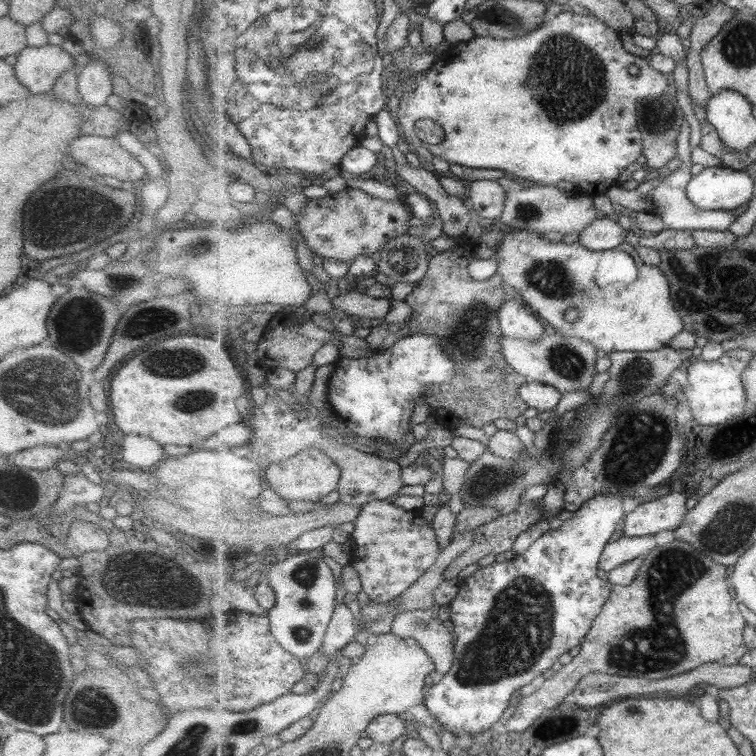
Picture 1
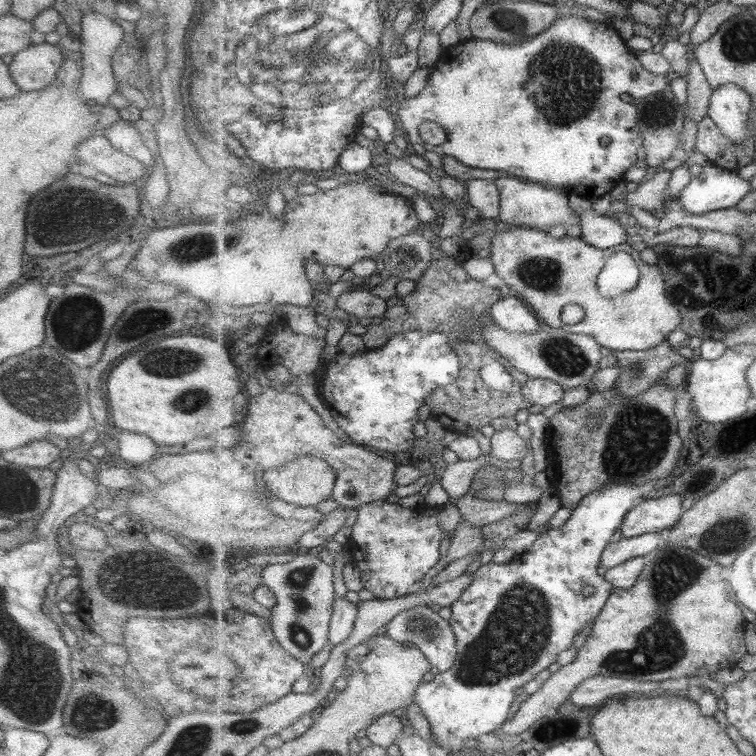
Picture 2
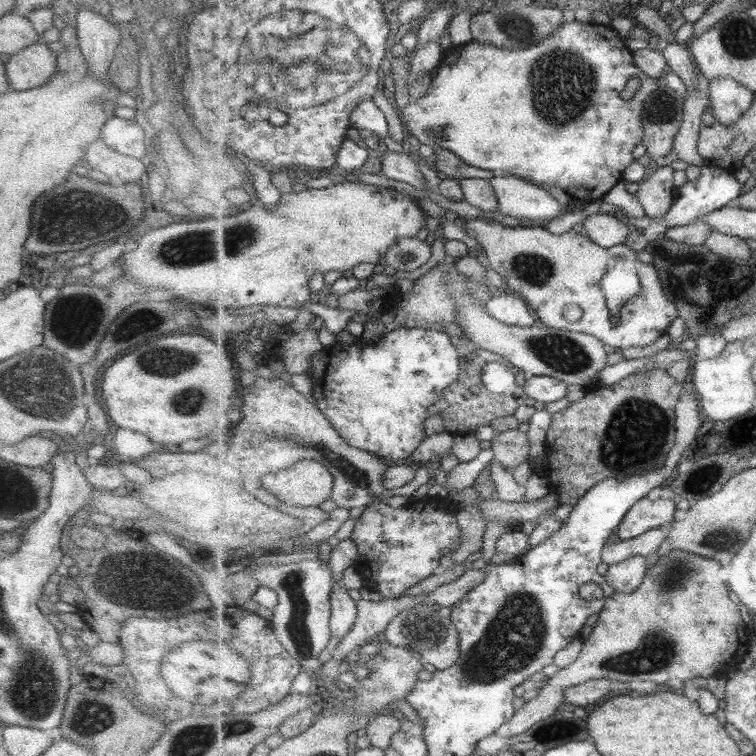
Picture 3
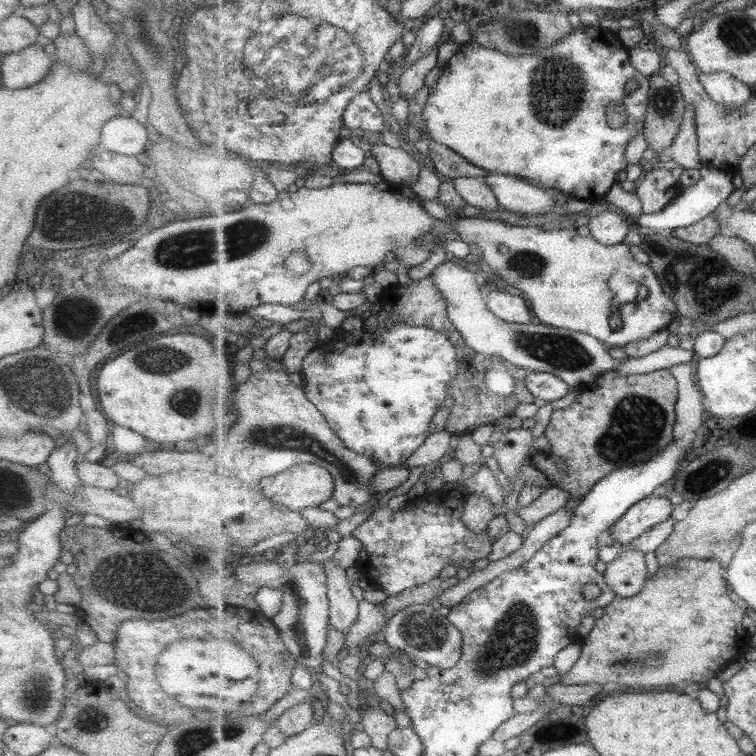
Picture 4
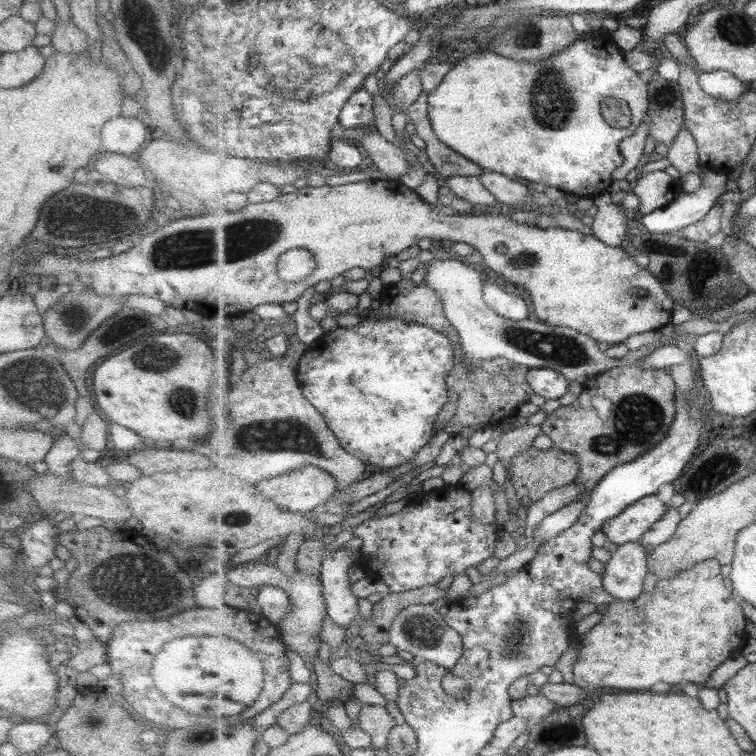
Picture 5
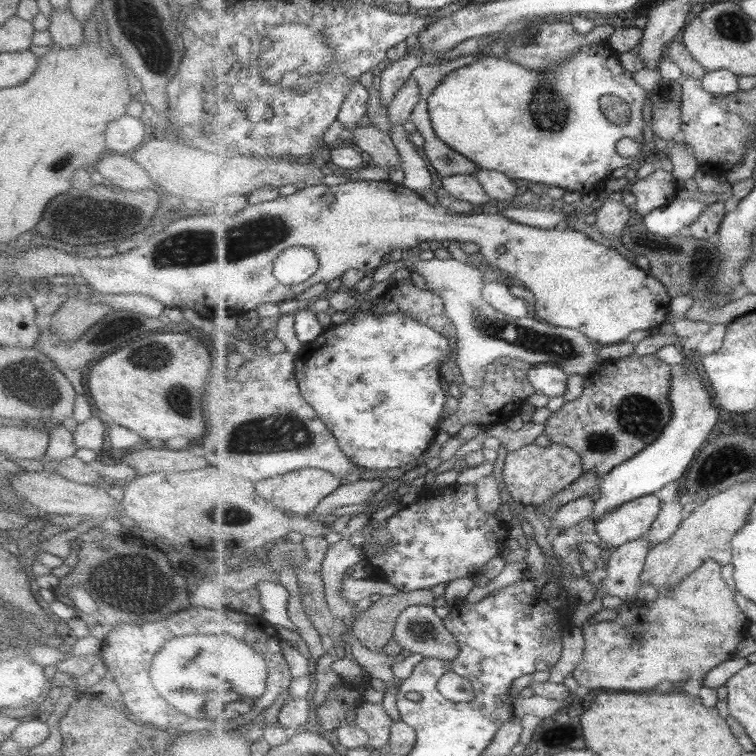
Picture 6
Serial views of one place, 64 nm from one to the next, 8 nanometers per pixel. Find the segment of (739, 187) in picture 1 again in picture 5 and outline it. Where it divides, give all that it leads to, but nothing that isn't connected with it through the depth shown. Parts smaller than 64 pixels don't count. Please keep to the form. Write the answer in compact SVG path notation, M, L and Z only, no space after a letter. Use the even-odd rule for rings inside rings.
M707 171L701 177L702 185L697 190L683 192L666 207L643 216L643 224L649 232L665 235L680 233L709 214L717 204L717 198L727 192L727 182L731 179L728 174Z

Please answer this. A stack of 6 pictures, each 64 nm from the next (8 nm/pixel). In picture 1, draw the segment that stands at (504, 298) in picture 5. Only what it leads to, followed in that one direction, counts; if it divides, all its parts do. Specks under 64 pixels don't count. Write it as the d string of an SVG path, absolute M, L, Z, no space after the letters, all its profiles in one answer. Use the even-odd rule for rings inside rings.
M517 300L507 301L499 310L499 322L503 334L517 340L539 340L545 335L545 328L535 314L531 314Z

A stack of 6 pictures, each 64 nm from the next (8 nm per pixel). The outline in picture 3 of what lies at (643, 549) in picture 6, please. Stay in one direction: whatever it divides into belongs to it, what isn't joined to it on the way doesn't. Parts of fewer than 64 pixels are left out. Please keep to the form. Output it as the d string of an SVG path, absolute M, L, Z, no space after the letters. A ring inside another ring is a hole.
M636 555L620 564L611 565L604 574L606 582L616 592L631 593L638 590L647 574L648 558Z

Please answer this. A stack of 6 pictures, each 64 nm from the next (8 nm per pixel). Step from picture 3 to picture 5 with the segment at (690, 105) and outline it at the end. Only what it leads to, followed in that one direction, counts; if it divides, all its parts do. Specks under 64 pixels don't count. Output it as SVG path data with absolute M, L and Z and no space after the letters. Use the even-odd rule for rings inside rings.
M685 126L681 129L675 142L669 146L666 157L683 176L690 172L701 175L703 173L700 165L697 139Z

